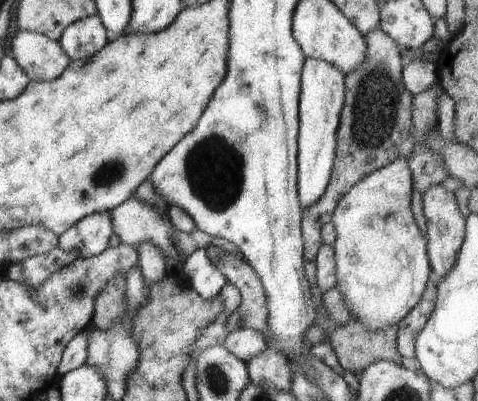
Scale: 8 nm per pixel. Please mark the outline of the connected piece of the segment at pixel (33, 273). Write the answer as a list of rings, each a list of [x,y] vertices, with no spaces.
[[[58,246],[51,252],[25,259],[22,263],[24,283],[28,287],[37,287],[53,273],[69,266],[78,258],[76,252],[64,251]]]

